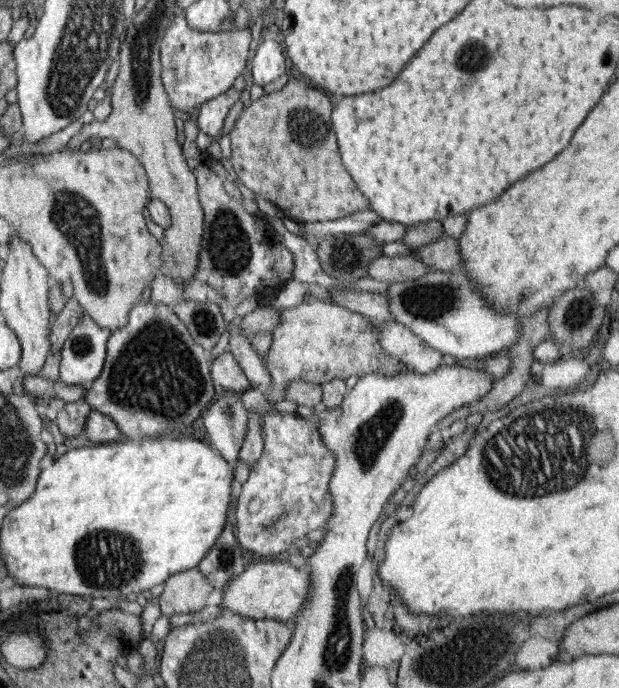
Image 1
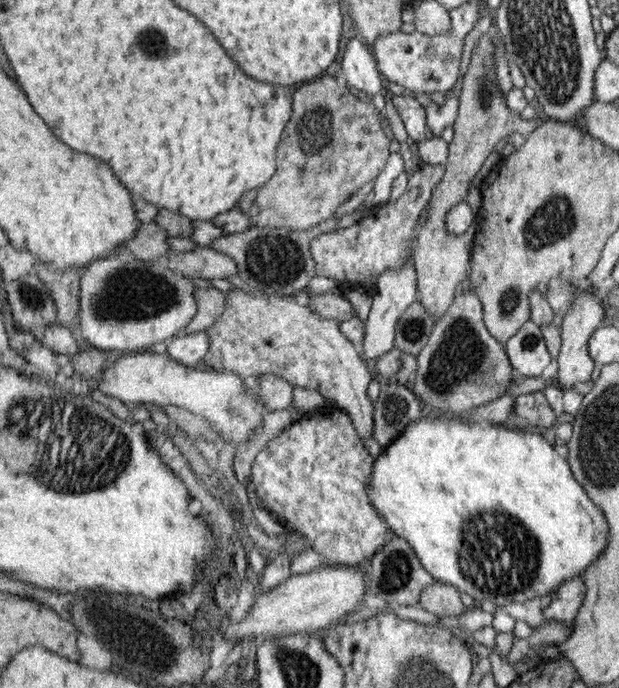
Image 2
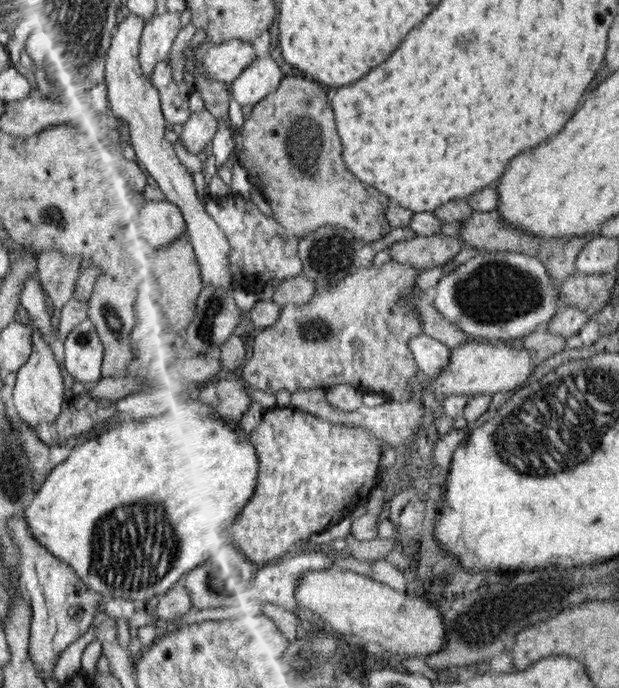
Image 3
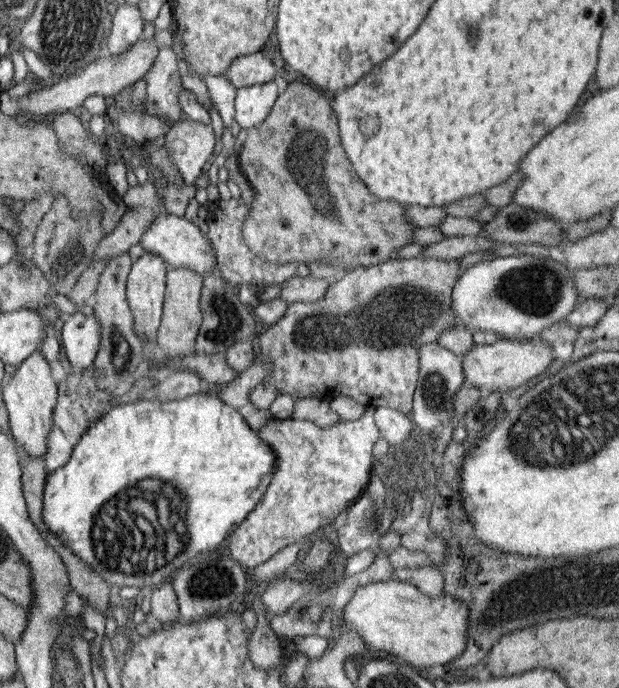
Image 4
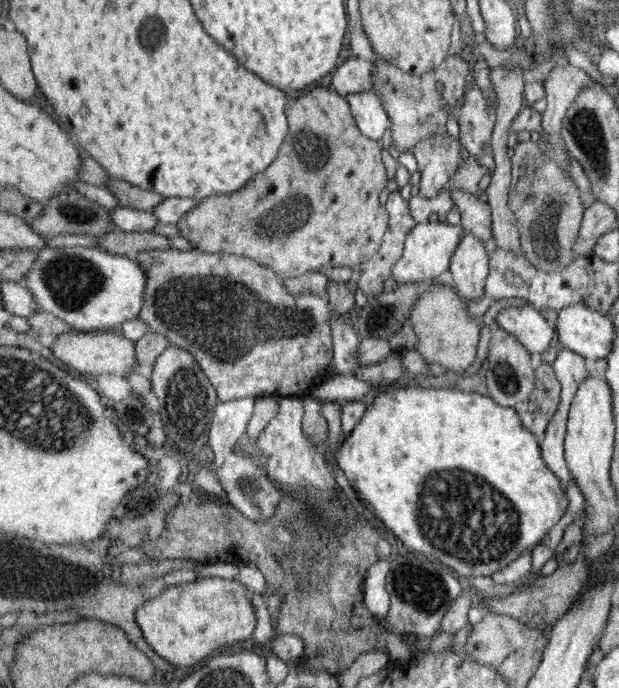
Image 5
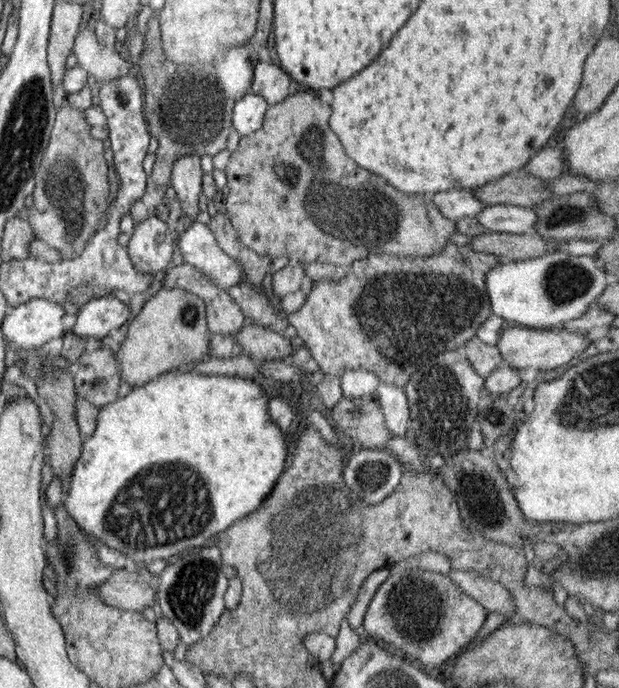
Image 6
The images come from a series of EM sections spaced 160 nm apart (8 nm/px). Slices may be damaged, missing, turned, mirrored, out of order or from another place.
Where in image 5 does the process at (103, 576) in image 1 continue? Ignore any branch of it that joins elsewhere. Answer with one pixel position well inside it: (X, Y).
(418, 454)

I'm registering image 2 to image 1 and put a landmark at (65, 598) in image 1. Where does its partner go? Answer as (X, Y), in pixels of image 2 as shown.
(556, 607)

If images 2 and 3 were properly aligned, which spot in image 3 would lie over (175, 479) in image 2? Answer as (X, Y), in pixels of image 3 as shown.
(439, 476)

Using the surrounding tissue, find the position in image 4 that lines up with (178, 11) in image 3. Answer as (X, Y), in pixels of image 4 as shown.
(180, 17)

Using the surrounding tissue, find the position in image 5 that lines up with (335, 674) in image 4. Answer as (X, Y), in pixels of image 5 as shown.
(283, 674)

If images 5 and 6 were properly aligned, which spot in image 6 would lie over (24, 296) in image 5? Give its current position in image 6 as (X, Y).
(598, 307)

